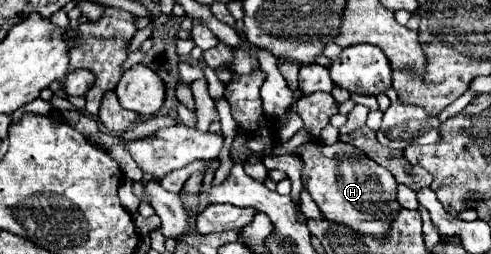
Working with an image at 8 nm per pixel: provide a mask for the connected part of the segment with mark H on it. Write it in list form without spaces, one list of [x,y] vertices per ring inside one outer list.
[[[306,142],[296,152],[302,154],[304,160],[302,182],[326,220],[344,224],[350,230],[372,238],[388,236],[388,226],[392,226],[392,218],[396,214],[394,210],[400,210],[402,206],[396,202],[398,182],[386,168],[378,166],[358,148],[344,142],[336,142],[332,146]]]

